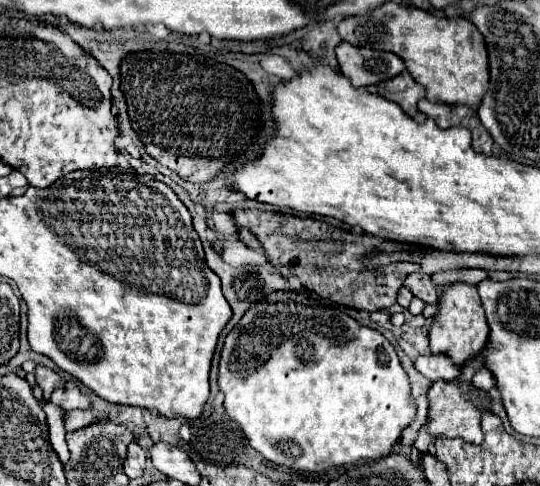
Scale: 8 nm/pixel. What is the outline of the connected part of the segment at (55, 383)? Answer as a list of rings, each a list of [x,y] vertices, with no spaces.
[[[37,365],[37,369],[35,369],[35,377],[37,377],[39,387],[43,389],[43,399],[45,399],[45,401],[49,401],[53,389],[65,385],[65,379],[63,379],[61,375],[57,375],[53,369],[45,367],[45,365]]]

